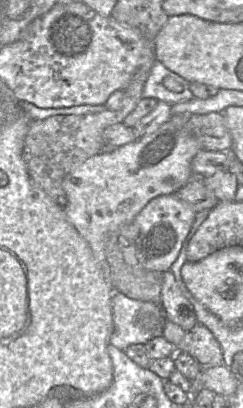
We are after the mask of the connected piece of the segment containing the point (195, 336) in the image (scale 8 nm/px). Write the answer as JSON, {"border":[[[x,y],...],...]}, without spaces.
{"border":[[[196,324],[190,331],[186,332],[185,339],[184,339],[184,349],[183,351],[178,352],[186,352],[195,358],[199,364],[204,367],[215,367],[224,364],[223,352],[220,343],[212,334],[212,332],[203,324]]]}

